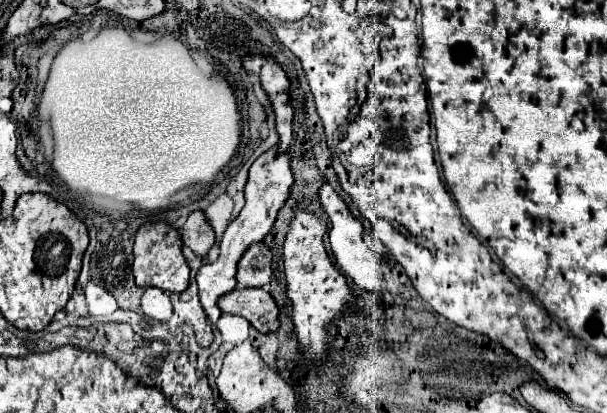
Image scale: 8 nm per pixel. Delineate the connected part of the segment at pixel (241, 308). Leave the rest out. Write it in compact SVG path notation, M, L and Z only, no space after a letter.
M233 289L219 299L219 309L245 317L259 333L279 329L279 309L265 289Z

